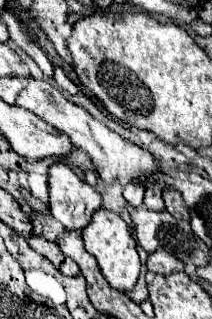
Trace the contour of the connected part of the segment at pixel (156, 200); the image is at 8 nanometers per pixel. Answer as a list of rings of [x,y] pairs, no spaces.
[[[148,180],[146,182],[146,192],[144,192],[144,204],[150,210],[164,210],[164,202],[162,202],[162,188],[158,182]]]

